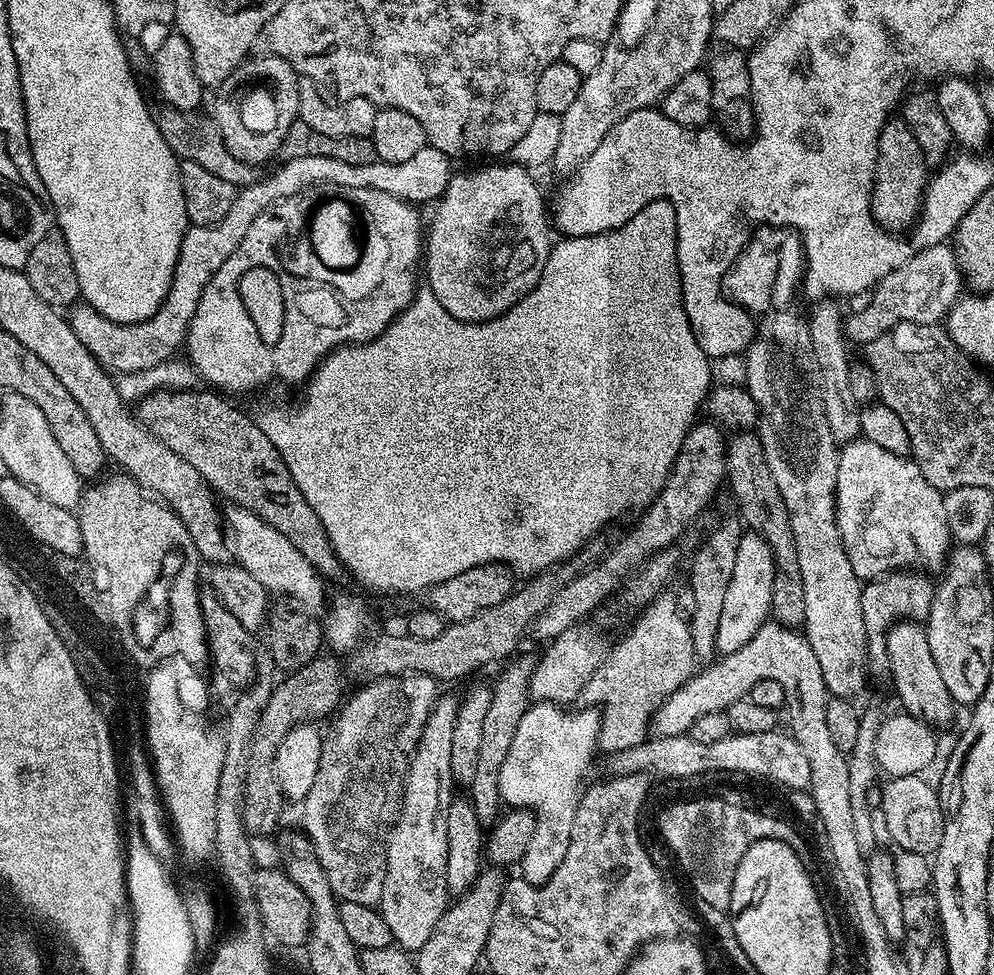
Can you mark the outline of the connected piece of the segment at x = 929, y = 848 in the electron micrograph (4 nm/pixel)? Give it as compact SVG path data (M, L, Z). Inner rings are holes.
M923 775L915 776L893 776L883 781L880 792L880 804L878 800L878 812L886 820L888 830L890 830L891 843L902 852L922 852L925 854L935 853L942 842L944 833L944 806L940 802L940 793L935 787L932 788L924 781Z

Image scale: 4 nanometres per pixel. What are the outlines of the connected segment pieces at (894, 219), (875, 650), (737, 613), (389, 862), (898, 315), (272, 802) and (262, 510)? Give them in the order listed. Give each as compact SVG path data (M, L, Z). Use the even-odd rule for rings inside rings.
M889 118L876 139L876 168L872 171L872 218L885 233L907 233L920 219L929 179L930 165L924 161L922 146L910 134L910 126L903 118Z
M920 570L889 572L887 576L877 576L862 587L862 622L866 622L868 635L868 666L873 673L889 671L888 631L901 622L927 621L936 584L931 575Z
M741 535L734 574L730 577L730 586L726 586L726 599L722 602L722 618L718 618L717 653L742 650L742 646L746 646L746 642L750 642L750 638L754 638L754 634L758 634L758 630L769 619L775 573L772 547L761 536Z
M441 695L430 710L422 738L408 763L404 795L400 798L398 815L384 849L386 882L382 882L378 909L386 925L390 926L393 941L409 954L420 951L450 903L446 882L446 814L454 799L450 745L459 705L455 695Z
M947 243L935 244L912 255L916 256L910 257L905 264L903 261L890 274L879 277L871 293L872 301L844 320L844 333L853 345L874 342L874 338L882 338L882 334L899 324L940 324L961 299L962 273L955 247Z
M321 654L306 666L289 671L285 675L288 677L275 685L266 708L262 710L251 743L245 800L242 806L242 822L245 830L253 837L271 837L280 824L280 815L284 812L286 797L278 782L275 757L278 746L282 746L282 738L286 738L286 734L290 734L290 730L300 724L316 722L312 720L320 720L323 716L331 717L341 707L349 691L348 676L344 673L344 664L340 660L343 659L336 654Z
M153 390L152 393L140 400L141 404L134 408L134 415L146 430L150 430L150 434L154 434L162 442L166 442L166 446L170 446L170 450L174 450L174 454L178 454L178 458L182 458L182 462L190 462L190 466L194 466L194 470L198 470L198 474L202 474L202 478L217 497L225 496L229 505L245 508L258 514L258 518L262 518L262 522L274 526L274 530L278 530L278 534L286 534L286 538L290 538L290 542L294 542L294 546L298 546L302 558L306 558L306 562L310 562L310 566L314 566L321 576L331 578L336 571L341 571L340 560L332 548L330 538L326 534L318 514L314 514L310 502L306 502L306 498L302 498L302 490L298 490L298 486L294 486L294 478L290 474L290 470L286 470L286 462L282 462L282 454L278 454L274 442L270 442L270 438L266 438L259 423L253 417L251 420L242 409L235 408L228 401L231 399L212 390L204 390L208 392L196 391Z

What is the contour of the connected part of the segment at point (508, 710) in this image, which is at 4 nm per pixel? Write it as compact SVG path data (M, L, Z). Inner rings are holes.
M532 658L529 660L516 659L509 659L499 669L499 671L501 670L500 677L497 678L496 684L491 685L490 707L486 709L486 714L482 717L482 734L480 735L480 749L478 749L474 779L466 785L466 795L472 801L474 814L478 814L481 824L485 826L496 824L502 816L498 778L502 778L502 765L506 763L506 754L510 754L510 746L514 743L518 722L522 722L522 718L530 706L528 683L532 677L536 660Z

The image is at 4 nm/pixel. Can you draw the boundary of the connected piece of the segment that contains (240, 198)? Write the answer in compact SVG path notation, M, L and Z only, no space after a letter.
M426 146L414 154L406 162L388 164L377 160L374 164L354 166L350 162L338 162L338 158L290 158L277 163L277 168L269 176L261 175L252 184L239 189L234 198L234 206L230 206L230 214L222 218L222 222L210 226L191 225L182 238L182 246L178 250L178 262L174 266L172 285L162 302L162 306L149 320L137 324L115 324L110 318L98 314L88 304L80 302L71 309L70 323L74 334L90 350L101 368L109 373L132 372L139 374L142 370L150 370L150 366L158 366L162 362L173 359L176 352L188 339L188 327L194 318L194 310L198 310L198 298L202 298L202 290L206 290L206 282L218 274L222 262L234 254L236 247L242 242L244 232L250 230L250 222L262 214L270 206L278 202L287 202L294 194L309 191L308 184L336 184L341 188L373 188L382 190L382 194L390 194L399 200L406 200L413 206L421 206L427 200L439 201L443 196L450 178L454 174L453 161L442 150Z

